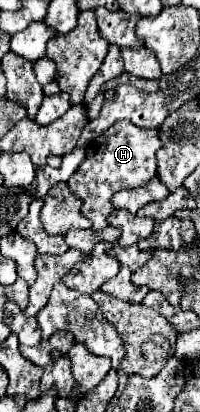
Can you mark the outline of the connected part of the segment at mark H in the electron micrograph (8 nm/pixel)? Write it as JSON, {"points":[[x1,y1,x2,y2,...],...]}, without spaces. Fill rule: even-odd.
{"points":[[126,120,110,126,90,144,86,160,70,176,68,188,82,200,82,214,92,222,92,230,98,232,108,226,106,218,114,212,114,206,110,202,114,192,142,188,156,176,156,152,160,148,162,140,158,138,158,130,138,128]]}

